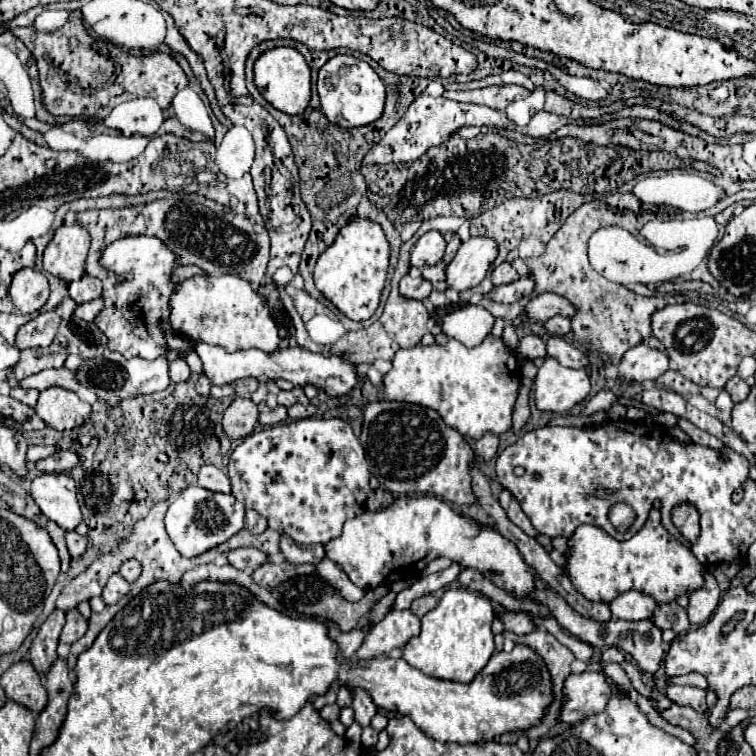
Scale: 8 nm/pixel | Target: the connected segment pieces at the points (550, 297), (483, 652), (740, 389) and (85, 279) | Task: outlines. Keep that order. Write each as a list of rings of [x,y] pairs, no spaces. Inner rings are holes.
[[[545,292],[545,294],[535,296],[527,304],[525,312],[531,322],[545,322],[557,314],[571,318],[571,314],[575,314],[575,306],[571,306],[571,302],[567,302],[567,298],[559,298],[559,294]]]
[[[465,588],[445,590],[437,608],[421,618],[421,634],[405,644],[403,658],[427,676],[471,682],[495,652],[491,622],[495,618],[491,600]]]
[[[733,376],[727,384],[725,384],[725,390],[731,394],[733,402],[741,402],[747,398],[749,394],[749,384],[745,380],[741,380],[739,376]]]
[[[83,274],[81,280],[77,282],[71,282],[69,284],[69,296],[77,302],[77,304],[83,304],[83,302],[89,302],[89,300],[95,300],[101,296],[101,280],[99,278],[93,278],[89,274]]]

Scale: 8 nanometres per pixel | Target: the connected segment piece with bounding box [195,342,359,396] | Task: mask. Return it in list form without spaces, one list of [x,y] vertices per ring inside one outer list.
[[[195,342],[195,352],[199,354],[199,358],[203,362],[205,376],[211,380],[211,384],[217,384],[217,386],[231,384],[231,382],[247,378],[247,376],[253,376],[253,378],[265,376],[271,380],[289,380],[293,386],[313,384],[315,388],[325,390],[325,394],[329,394],[329,396],[343,396],[349,390],[353,390],[359,382],[357,366],[353,362],[349,362],[343,354],[323,356],[323,354],[315,354],[315,352],[301,348],[301,346],[279,348],[279,350],[273,350],[271,354],[267,354],[259,348],[227,354],[223,348],[209,346],[205,342]]]

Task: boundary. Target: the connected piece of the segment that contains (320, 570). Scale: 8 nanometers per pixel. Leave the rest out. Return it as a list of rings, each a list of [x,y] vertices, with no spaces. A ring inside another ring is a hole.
[[[323,558],[315,568],[317,568],[317,574],[319,574],[321,578],[325,578],[329,584],[333,584],[333,586],[341,592],[343,598],[353,600],[353,602],[357,602],[359,598],[363,598],[365,590],[359,588],[359,586],[355,586],[355,584],[347,578],[347,574],[341,570],[339,564],[331,562],[329,558]]]

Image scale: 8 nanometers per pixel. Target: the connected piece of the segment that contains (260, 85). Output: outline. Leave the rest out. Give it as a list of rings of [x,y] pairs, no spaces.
[[[287,46],[271,48],[263,52],[255,62],[255,86],[273,108],[289,116],[303,114],[303,110],[309,106],[311,100],[311,70],[303,54],[297,52],[295,48],[287,48]]]

